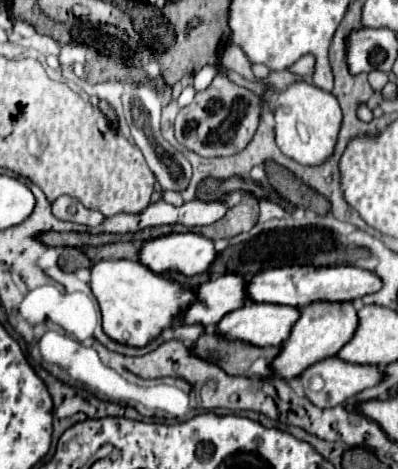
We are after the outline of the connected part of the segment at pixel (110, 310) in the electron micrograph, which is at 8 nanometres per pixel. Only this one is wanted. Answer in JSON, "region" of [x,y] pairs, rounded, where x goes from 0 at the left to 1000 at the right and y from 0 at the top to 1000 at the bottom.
{"region":[[[327,552],[241,557],[226,569],[226,616],[251,646],[261,710],[296,731],[337,740],[362,740],[377,723],[437,693],[447,684],[447,663],[487,642],[482,616],[457,612],[412,586],[387,586],[372,569]]]}

